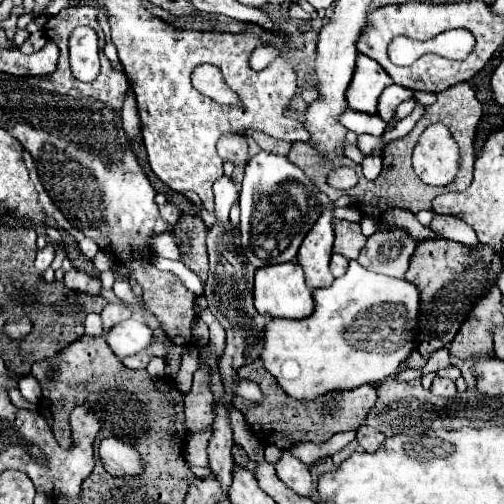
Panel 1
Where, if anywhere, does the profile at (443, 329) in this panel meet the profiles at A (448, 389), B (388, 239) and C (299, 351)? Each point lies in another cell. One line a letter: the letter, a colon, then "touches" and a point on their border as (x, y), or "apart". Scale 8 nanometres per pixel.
A: apart
B: touches (410, 258)
C: touches (418, 317)

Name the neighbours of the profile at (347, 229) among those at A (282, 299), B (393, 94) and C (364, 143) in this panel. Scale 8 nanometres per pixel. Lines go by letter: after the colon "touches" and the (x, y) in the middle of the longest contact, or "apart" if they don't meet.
A: apart
B: apart
C: apart

